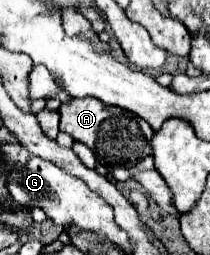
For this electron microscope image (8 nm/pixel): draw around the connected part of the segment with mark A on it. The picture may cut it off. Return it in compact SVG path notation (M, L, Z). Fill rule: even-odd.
M86 97L86 99L72 99L68 103L62 103L60 117L62 117L60 131L88 145L96 153L98 163L110 169L112 167L134 167L144 157L144 147L146 147L146 155L152 155L150 139L154 131L142 117L136 117L130 111L124 111L120 107L108 107L98 99ZM110 125L112 125L112 133L110 133Z

